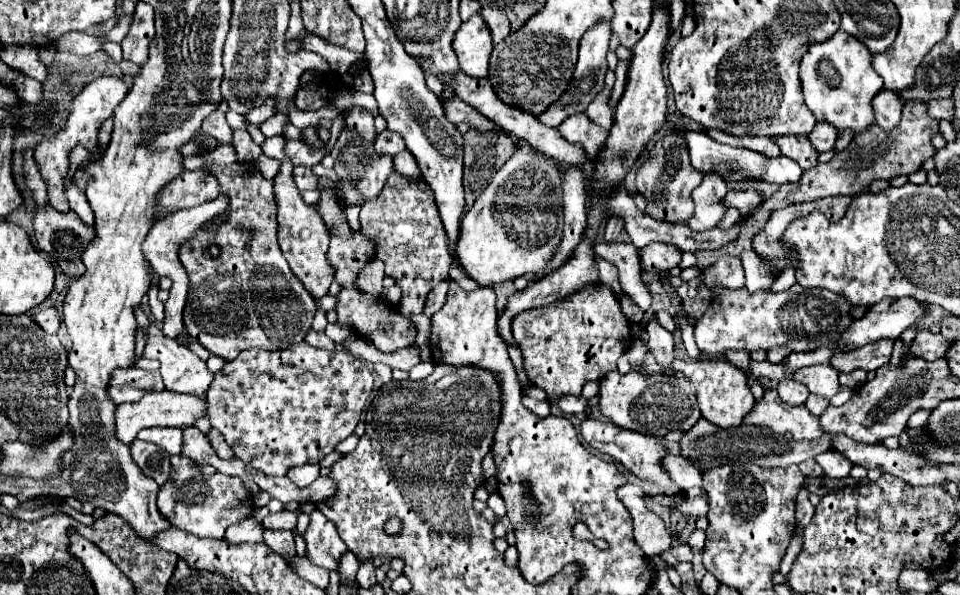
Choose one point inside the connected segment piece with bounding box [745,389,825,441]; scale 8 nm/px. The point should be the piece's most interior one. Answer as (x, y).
(771, 411)

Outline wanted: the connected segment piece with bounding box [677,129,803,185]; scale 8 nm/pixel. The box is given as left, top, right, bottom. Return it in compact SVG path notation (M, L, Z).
M679 129L677 131L683 139L685 139L685 145L687 145L687 151L689 151L689 159L693 163L693 167L697 171L701 171L703 175L709 175L709 173L717 173L721 175L725 181L743 181L743 179L761 179L761 181L767 181L767 183L777 183L777 185L783 185L783 183L793 183L801 177L803 169L797 167L797 163L793 163L793 159L785 159L783 155L781 157L765 157L761 153L755 153L755 151L749 151L749 149L741 149L741 147L729 147L729 145L721 145L717 141L713 141L707 133L701 133L701 131L683 131Z

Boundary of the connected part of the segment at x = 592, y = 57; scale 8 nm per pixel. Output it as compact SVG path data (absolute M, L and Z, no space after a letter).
M599 21L589 31L585 31L585 35L581 37L581 45L579 45L579 61L577 61L577 67L573 73L573 83L569 85L569 91L565 91L565 95L557 103L553 103L553 107L549 107L549 111L545 111L545 115L539 117L541 123L545 123L547 127L559 127L567 117L585 111L585 107L591 103L591 99L603 89L605 73L607 73L605 55L609 51L609 37L611 37L609 21Z

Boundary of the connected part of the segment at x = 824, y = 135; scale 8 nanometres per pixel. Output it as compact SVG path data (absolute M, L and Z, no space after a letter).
M817 123L815 129L809 133L809 141L811 141L813 149L819 153L833 149L835 139L837 139L837 131L833 131L833 127L829 127L829 123Z

